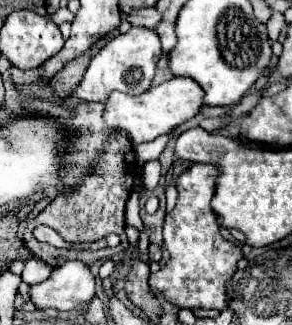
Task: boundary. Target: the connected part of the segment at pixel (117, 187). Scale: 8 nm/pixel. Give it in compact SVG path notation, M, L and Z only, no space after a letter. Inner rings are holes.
M113 130L103 144L103 156L95 160L95 164L91 166L91 172L83 176L77 188L71 190L67 186L32 222L27 222L23 242L31 250L31 254L45 262L45 244L33 238L33 228L38 225L53 228L67 242L97 242L107 234L115 232L121 236L121 244L117 246L117 252L125 250L129 246L125 236L125 202L133 186L133 168L135 168L135 152L127 132Z

